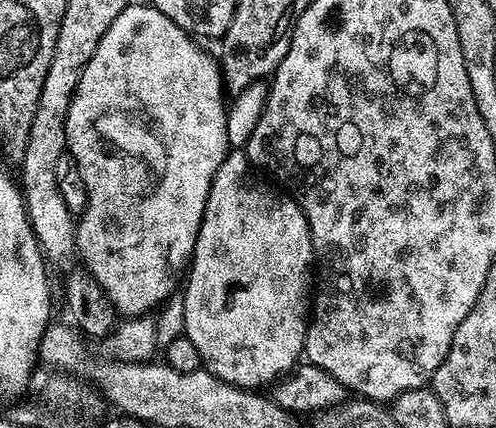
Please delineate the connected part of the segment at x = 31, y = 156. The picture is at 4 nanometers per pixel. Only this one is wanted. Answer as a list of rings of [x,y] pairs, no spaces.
[[[36,120],[30,127],[28,146],[20,165],[20,192],[26,203],[27,223],[33,228],[35,241],[43,257],[54,262],[62,256],[72,256],[76,250],[76,222],[64,206],[63,198],[60,197],[56,186],[56,163],[65,153],[66,147],[66,125],[63,121]]]

